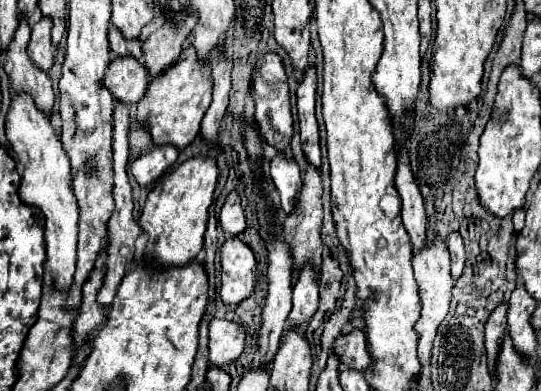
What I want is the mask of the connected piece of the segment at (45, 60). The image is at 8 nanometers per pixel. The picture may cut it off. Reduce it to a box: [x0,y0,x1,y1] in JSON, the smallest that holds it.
[29,18,55,70]

